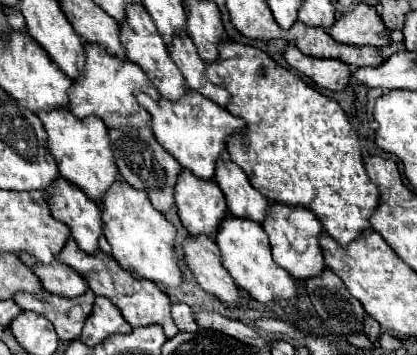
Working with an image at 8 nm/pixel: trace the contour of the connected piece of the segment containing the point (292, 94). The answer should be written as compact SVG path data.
M226 39L218 49L218 59L206 63L206 77L230 93L226 109L246 121L244 133L228 139L226 151L230 159L248 175L252 187L266 199L310 209L322 223L324 231L344 247L358 239L358 235L370 227L368 217L378 207L378 187L366 175L358 135L348 123L342 107L334 99L328 99L306 85L296 71L278 65L264 51L252 45Z

